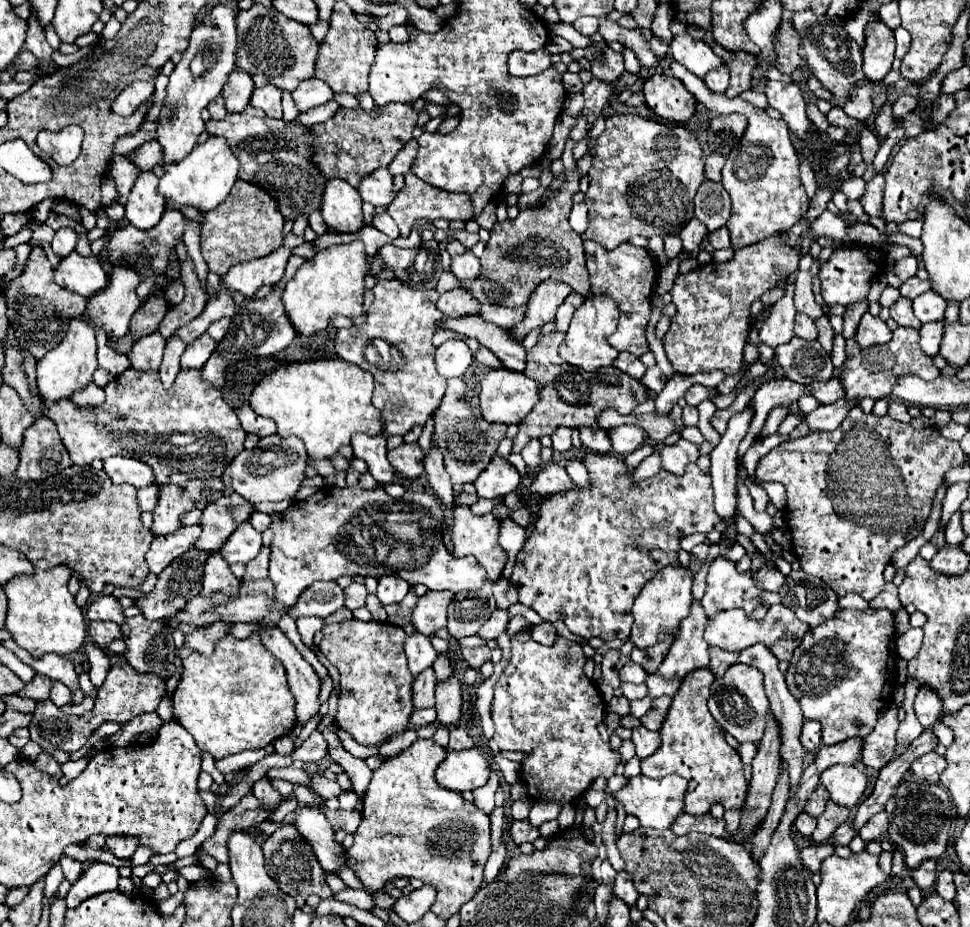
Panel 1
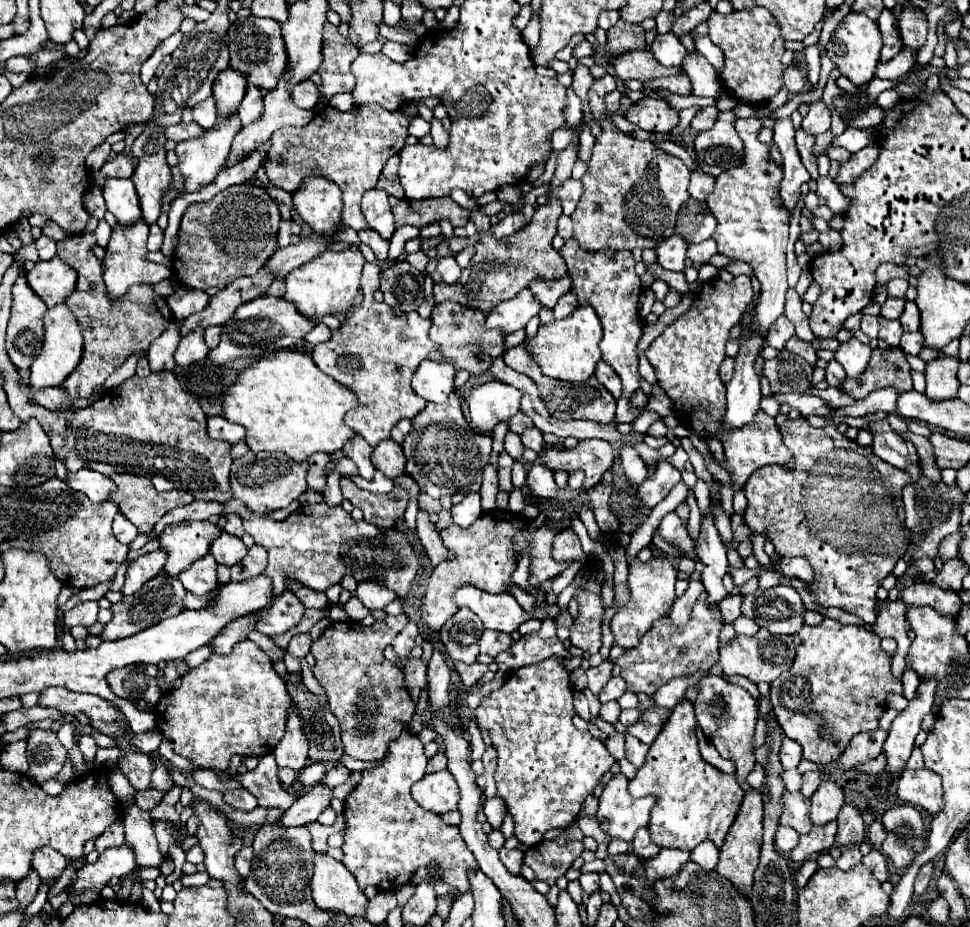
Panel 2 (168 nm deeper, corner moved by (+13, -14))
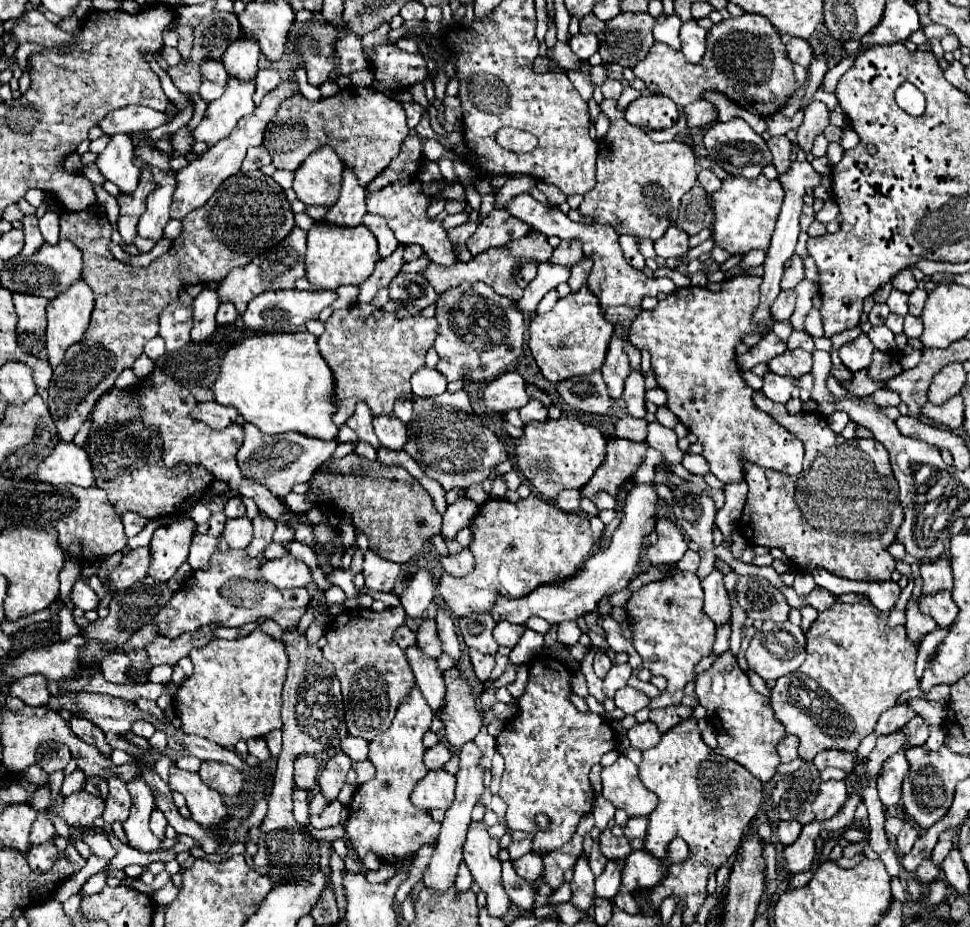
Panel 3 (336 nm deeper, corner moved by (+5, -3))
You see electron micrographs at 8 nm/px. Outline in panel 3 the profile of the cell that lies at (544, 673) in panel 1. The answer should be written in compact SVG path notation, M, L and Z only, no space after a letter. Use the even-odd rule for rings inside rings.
M536 661L530 667L530 681L526 685L526 693L516 701L518 713L514 719L510 719L502 733L496 737L496 749L504 757L506 769L500 779L500 797L508 805L506 811L506 823L510 829L528 831L532 833L532 853L544 857L564 843L568 843L578 827L580 817L590 813L594 791L588 781L590 767L600 763L600 757L612 749L616 749L616 733L612 727L596 713L582 713L578 711L570 697L570 669L560 661ZM544 813L550 819L550 825L546 829L540 829L536 825L536 815Z

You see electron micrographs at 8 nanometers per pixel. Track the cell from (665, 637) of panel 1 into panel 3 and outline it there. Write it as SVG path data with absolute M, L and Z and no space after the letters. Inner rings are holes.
M674 571L670 577L652 581L632 593L626 603L626 611L634 623L632 645L642 657L646 669L652 675L666 677L668 685L684 689L688 681L694 681L694 667L702 657L712 651L716 639L716 627L706 619L702 611L702 589L696 577L688 577L682 583L682 571Z

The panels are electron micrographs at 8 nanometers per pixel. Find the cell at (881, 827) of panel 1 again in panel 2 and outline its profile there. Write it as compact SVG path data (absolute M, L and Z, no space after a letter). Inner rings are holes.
M874 820L874 822L868 826L866 838L868 838L868 842L870 842L874 848L878 848L878 846L884 842L886 832L884 832L884 826L882 826L882 822L880 822L880 820Z

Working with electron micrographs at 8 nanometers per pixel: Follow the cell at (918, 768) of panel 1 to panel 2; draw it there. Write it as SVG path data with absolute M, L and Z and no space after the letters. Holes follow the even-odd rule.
M904 770L904 774L898 778L896 794L918 808L928 810L932 816L940 812L942 804L942 780L938 774L930 770Z

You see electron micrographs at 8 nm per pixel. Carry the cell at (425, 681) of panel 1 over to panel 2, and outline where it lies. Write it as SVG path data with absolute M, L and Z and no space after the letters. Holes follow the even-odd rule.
M412 660L410 666L404 666L404 680L412 696L412 702L418 704L420 692L426 686L426 664L422 660Z

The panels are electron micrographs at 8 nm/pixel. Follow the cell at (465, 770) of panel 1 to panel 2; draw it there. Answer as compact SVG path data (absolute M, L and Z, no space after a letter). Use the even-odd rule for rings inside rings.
M440 770L434 774L426 774L422 780L418 780L412 786L412 798L426 810L444 814L456 808L460 800L460 790L450 770Z

